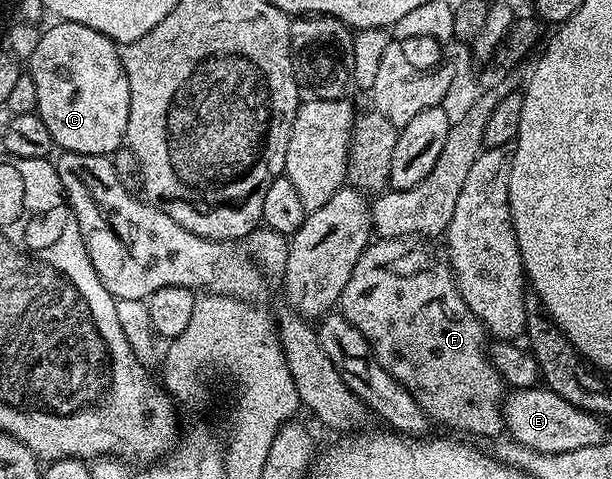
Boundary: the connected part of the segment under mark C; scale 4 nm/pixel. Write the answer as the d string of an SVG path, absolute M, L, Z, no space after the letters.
M64 21L54 24L54 27L46 26L42 30L39 45L35 45L35 53L31 53L27 60L27 73L35 81L36 114L40 115L61 151L112 156L125 143L127 117L131 109L131 93L118 44L87 25Z

